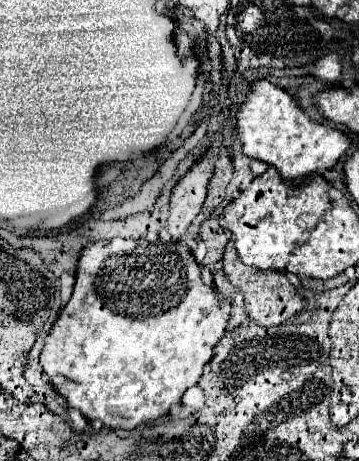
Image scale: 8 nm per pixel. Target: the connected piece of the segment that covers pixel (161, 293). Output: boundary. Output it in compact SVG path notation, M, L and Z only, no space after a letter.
M158 237L156 243L148 241L148 239L112 239L112 241L96 241L90 243L82 249L80 261L78 261L78 269L76 269L76 285L74 285L74 293L70 297L70 301L66 303L66 307L62 309L60 317L56 319L56 323L52 325L44 347L40 351L40 365L44 369L44 373L50 377L50 383L54 385L54 389L68 401L70 407L78 409L86 419L94 421L102 421L106 427L110 429L134 429L140 423L146 421L154 421L162 415L166 415L170 411L172 405L180 403L184 391L192 385L198 383L198 379L202 377L202 369L204 365L212 359L214 355L214 345L222 339L224 331L226 331L226 323L230 319L230 299L222 299L216 293L214 285L206 285L202 281L202 267L196 263L192 249L186 247L182 241L162 241Z

